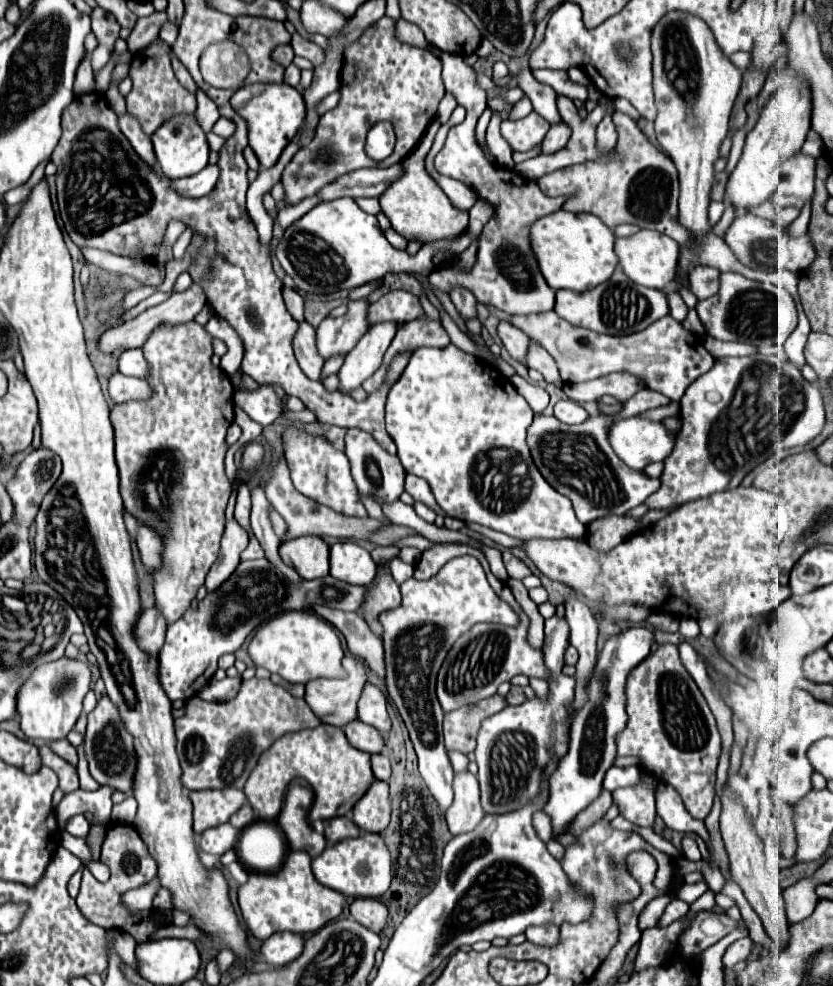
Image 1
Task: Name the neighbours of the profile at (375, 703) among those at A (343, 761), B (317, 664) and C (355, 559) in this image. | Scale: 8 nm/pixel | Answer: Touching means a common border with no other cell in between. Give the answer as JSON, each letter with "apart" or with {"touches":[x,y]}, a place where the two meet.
{"A":"apart","B":"apart","C":"apart"}

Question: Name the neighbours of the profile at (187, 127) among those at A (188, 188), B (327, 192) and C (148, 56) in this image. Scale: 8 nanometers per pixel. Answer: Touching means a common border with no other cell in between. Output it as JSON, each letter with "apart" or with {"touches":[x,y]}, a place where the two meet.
{"A":{"touches":[190,176]},"B":"apart","C":{"touches":[169,117]}}

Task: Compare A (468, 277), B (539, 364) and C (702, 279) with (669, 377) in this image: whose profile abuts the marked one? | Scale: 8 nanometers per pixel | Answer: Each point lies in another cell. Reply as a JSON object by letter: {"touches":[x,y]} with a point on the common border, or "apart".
{"A":{"touches":[531,313]},"B":{"touches":[550,355]},"C":"apart"}

